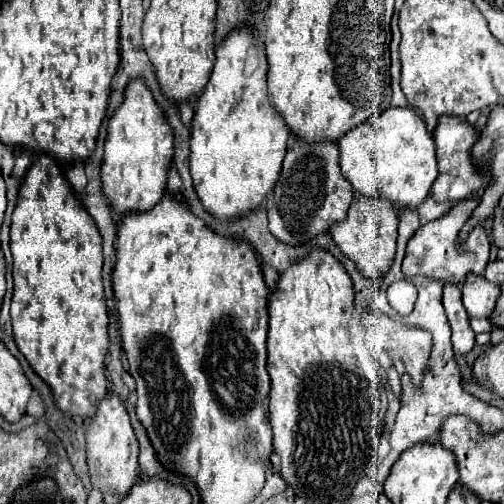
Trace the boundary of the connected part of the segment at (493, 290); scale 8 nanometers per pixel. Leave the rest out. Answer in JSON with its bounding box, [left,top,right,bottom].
[462,275,500,319]

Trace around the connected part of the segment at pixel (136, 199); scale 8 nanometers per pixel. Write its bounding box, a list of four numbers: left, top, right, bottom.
[102,77,174,215]

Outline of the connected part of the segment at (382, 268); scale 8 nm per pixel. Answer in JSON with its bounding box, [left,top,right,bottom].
[330,193,398,279]

